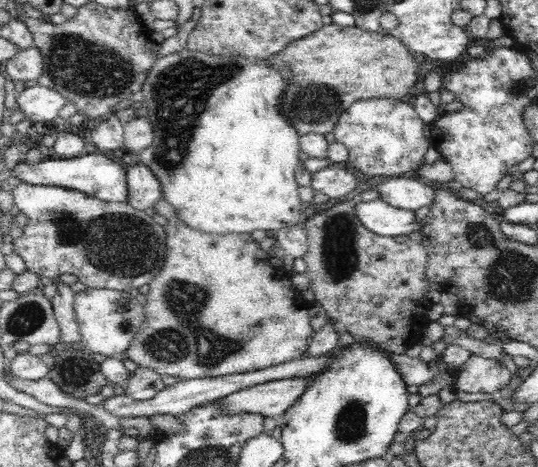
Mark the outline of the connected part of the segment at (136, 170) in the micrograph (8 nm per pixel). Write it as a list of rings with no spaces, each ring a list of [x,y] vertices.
[[[135,161],[130,164],[127,169],[127,185],[128,185],[128,196],[130,199],[127,203],[134,208],[134,210],[146,210],[163,196],[162,187],[160,181],[156,178],[156,175],[148,168],[145,164]]]

